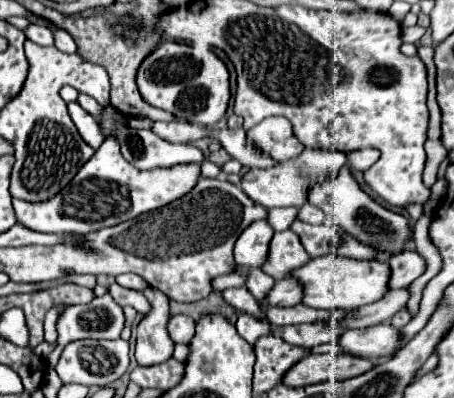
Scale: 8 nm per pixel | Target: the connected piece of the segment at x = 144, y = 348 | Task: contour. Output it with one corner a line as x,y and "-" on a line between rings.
146,287
142,293
150,303
150,311
136,327
136,361
140,365
156,365
170,359
174,351
174,343
166,331
170,299
154,287

